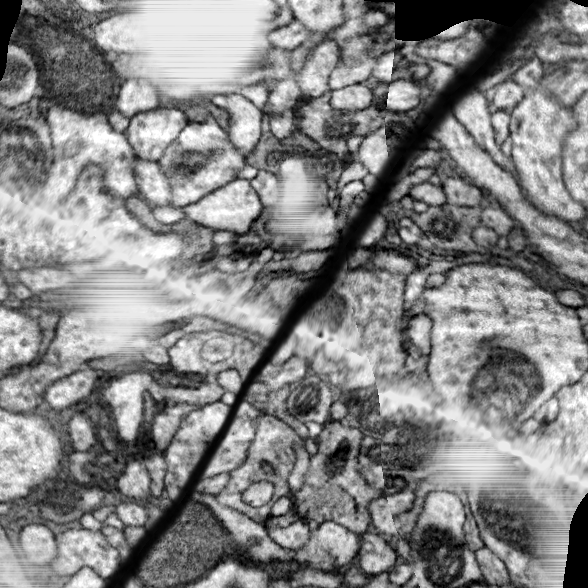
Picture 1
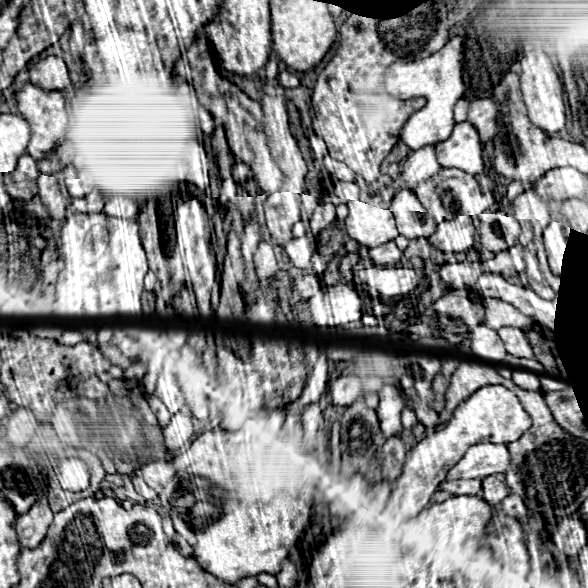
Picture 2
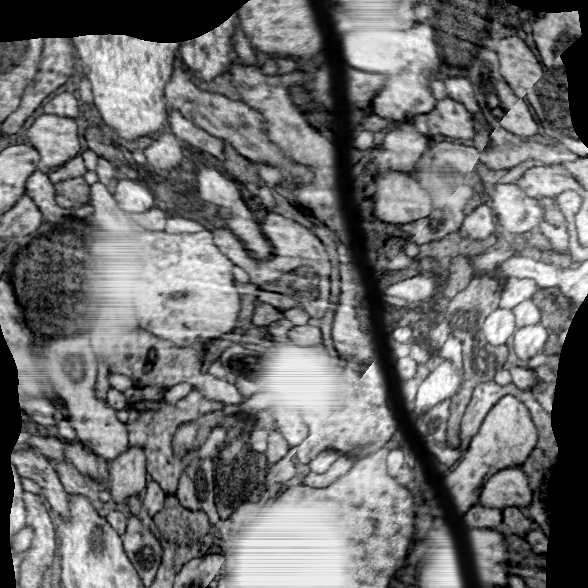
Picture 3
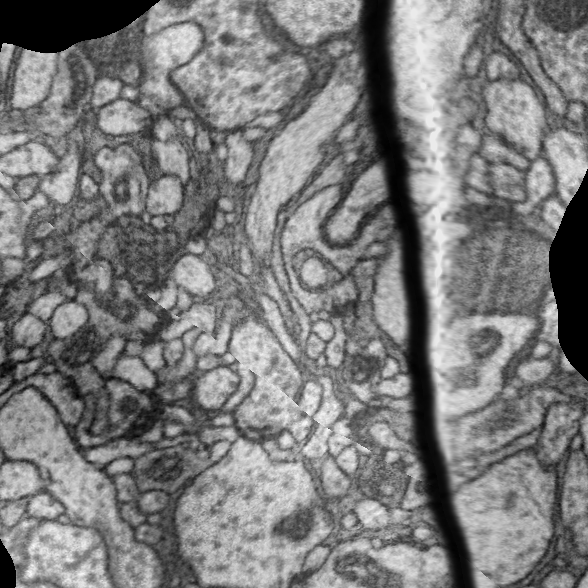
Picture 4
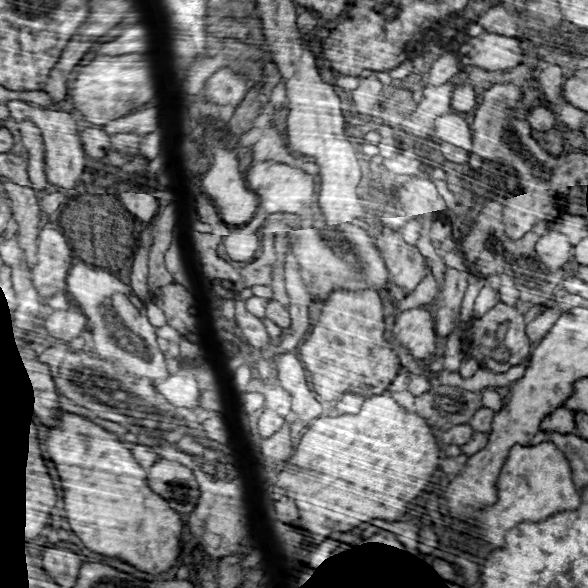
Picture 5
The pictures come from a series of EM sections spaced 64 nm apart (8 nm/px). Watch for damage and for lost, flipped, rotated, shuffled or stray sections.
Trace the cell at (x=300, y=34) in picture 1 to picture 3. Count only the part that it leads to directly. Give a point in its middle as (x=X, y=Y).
(x=557, y=237)

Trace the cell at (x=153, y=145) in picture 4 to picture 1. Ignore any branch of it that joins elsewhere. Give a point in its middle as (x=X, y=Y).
(x=153, y=184)

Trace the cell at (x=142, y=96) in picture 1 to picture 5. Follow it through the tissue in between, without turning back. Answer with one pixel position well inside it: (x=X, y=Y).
(x=498, y=20)

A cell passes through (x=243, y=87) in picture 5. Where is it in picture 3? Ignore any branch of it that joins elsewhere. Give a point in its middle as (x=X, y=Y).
(x=180, y=127)

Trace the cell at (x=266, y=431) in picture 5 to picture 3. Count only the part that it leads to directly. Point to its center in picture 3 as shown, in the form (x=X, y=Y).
(x=275, y=448)

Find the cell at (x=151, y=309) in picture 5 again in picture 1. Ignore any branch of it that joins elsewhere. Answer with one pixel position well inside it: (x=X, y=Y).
(x=283, y=506)

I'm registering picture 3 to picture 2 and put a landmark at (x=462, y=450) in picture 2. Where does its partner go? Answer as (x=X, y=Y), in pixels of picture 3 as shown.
(x=479, y=482)

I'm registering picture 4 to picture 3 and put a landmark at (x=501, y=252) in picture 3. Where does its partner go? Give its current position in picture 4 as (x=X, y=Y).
(x=68, y=225)

